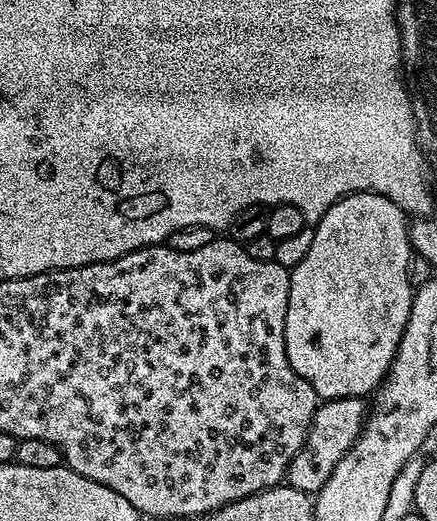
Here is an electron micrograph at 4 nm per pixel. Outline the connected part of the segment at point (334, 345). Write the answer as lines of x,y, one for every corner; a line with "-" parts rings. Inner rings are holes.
365,190
359,194
345,194
324,216
319,218
313,227
312,245
300,260
290,270
290,283
288,284
288,316
284,316
284,348
288,356
288,364
297,372
299,378
308,380
318,394
319,399
331,398
366,398
373,395
378,387
386,381
386,374
390,371
392,360
398,351
400,340
404,336
404,328
408,324
408,316
412,312
415,287
410,285
410,222
405,210
402,210
392,200
382,194
373,194

